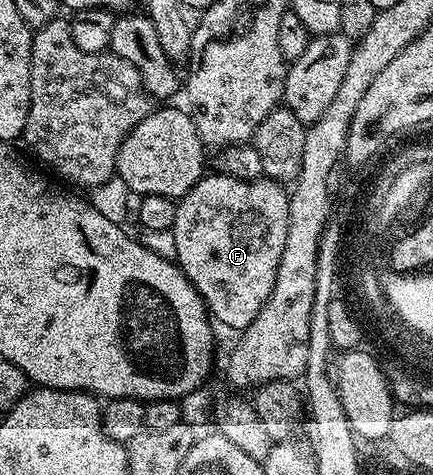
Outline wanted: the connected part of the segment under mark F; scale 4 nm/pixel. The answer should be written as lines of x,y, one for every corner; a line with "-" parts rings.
213,171
201,177
189,194
177,201
175,223
171,230
173,249
177,252
175,260
185,272
185,278
199,291
205,308
218,326
226,325
234,331
246,329
263,303
267,303
271,287
275,287
279,259
287,243
288,222
289,193
282,182
270,179
244,181

